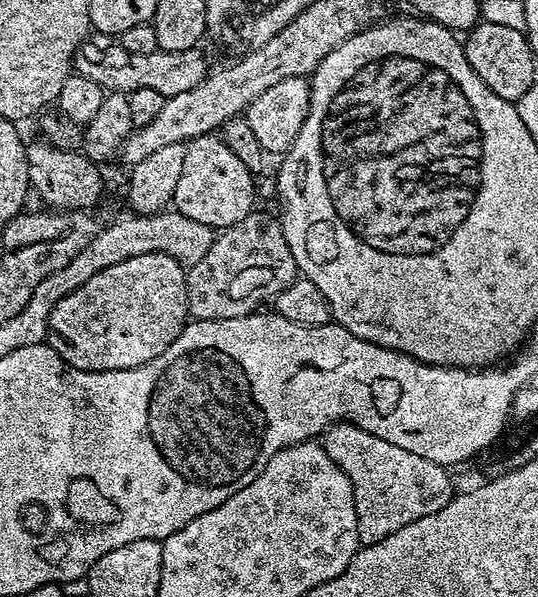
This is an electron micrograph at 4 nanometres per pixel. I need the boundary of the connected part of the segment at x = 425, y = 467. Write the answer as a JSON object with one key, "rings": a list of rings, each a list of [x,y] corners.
{"rings":[[[331,423],[322,432],[320,442],[328,457],[344,469],[344,477],[352,481],[358,541],[363,547],[384,541],[384,537],[396,533],[396,529],[404,529],[404,525],[412,525],[412,521],[420,521],[420,517],[444,509],[456,494],[447,468],[428,461],[428,457],[408,453],[408,449],[400,449],[400,445],[392,445],[384,441],[384,437],[376,437],[376,433],[368,433],[368,429],[360,429],[354,423]]]}

